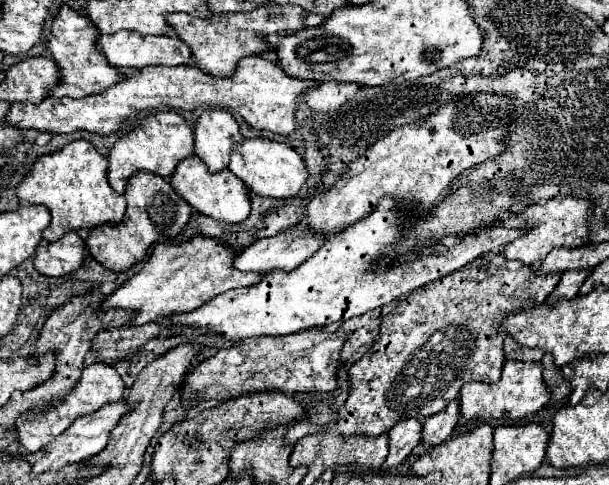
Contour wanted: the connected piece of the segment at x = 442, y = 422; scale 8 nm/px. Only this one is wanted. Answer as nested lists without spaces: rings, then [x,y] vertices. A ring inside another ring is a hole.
[[[452,400],[446,410],[426,418],[424,430],[422,430],[422,442],[424,444],[446,442],[456,426],[456,422],[458,422],[458,418],[460,418],[460,402]]]

